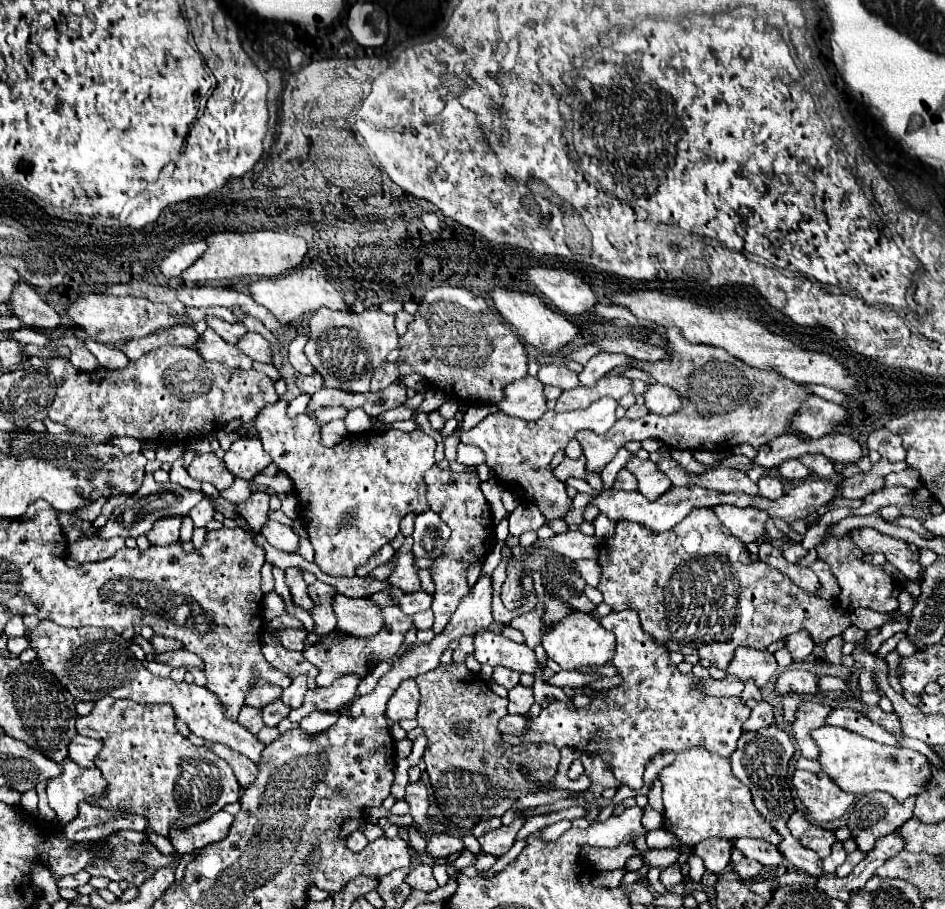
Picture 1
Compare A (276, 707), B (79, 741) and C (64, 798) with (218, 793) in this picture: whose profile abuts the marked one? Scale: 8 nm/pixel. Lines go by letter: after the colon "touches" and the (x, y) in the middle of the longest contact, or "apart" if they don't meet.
A: apart
B: touches (95, 739)
C: touches (103, 779)

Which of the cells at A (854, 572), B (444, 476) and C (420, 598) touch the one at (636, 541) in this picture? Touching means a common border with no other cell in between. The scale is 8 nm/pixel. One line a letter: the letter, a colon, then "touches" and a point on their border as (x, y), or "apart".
A: touches (840, 607)
B: apart
C: apart

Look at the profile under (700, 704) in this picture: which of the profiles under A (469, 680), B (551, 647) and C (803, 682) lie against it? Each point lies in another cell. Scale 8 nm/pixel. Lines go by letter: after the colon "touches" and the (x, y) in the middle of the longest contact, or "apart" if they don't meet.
A: touches (528, 743)
B: touches (614, 637)
C: apart

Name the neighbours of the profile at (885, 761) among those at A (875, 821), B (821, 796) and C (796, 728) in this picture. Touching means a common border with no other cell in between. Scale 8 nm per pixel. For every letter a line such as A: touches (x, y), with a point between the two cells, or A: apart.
A: touches (887, 793)
B: touches (839, 787)
C: touches (814, 741)

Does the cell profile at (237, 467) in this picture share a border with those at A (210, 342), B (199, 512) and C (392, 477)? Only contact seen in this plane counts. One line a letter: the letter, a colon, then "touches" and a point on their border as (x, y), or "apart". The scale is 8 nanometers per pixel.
A: apart
B: apart
C: touches (263, 446)

